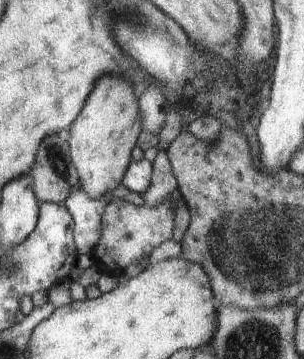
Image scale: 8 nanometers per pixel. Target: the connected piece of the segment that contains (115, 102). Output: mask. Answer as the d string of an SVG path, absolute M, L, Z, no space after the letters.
M115 74L99 76L83 110L69 127L68 156L79 174L81 188L91 198L99 198L122 184L140 133L139 98L135 96L132 82Z

